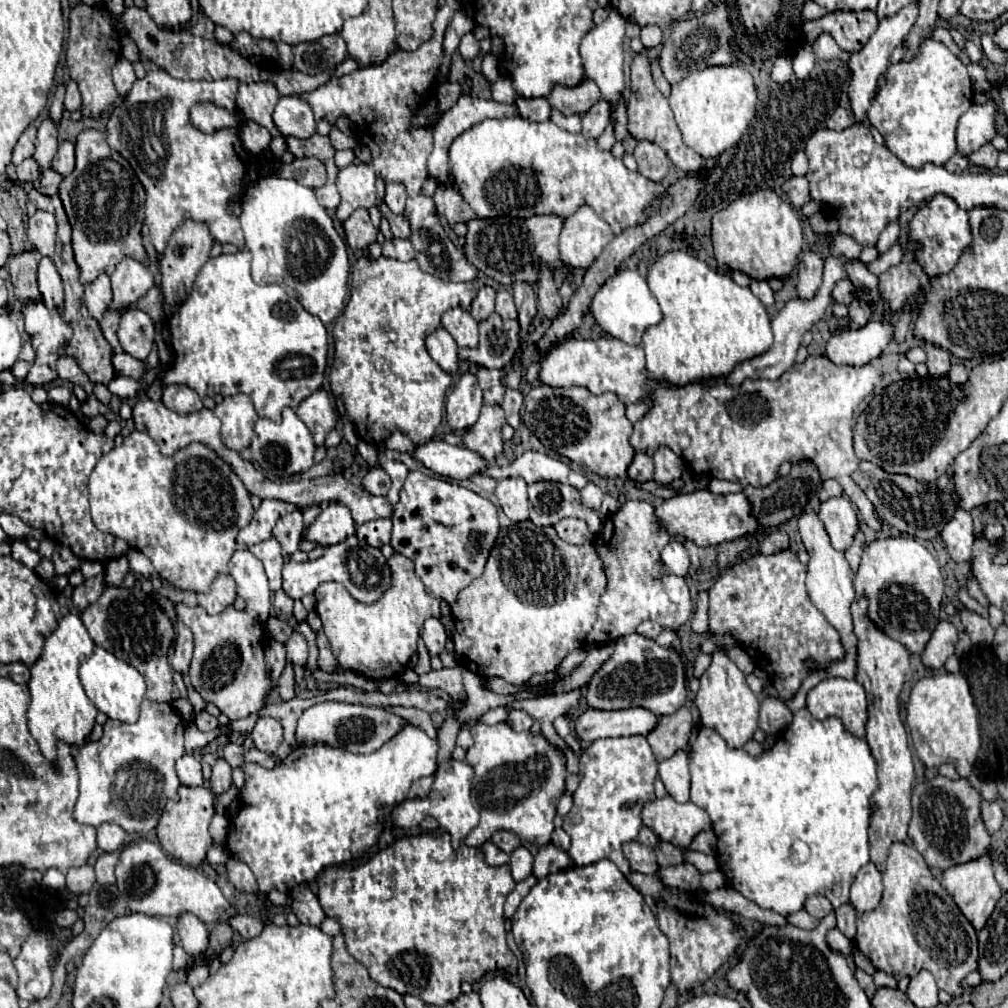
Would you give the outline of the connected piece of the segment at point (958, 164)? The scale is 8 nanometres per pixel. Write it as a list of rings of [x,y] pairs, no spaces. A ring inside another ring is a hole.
[[[955,153],[955,155],[945,163],[945,169],[947,169],[947,171],[953,171],[953,173],[965,171],[967,167],[969,167],[969,159],[963,157],[963,155],[959,155],[959,153]]]

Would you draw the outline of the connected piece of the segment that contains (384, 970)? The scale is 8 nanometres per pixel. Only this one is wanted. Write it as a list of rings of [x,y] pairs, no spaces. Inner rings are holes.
[[[441,833],[439,837],[403,837],[375,853],[363,865],[333,865],[319,875],[317,887],[317,897],[325,915],[341,923],[347,951],[365,965],[373,981],[401,995],[411,993],[429,1005],[447,1005],[461,993],[461,981],[475,983],[493,969],[517,971],[515,955],[505,941],[503,917],[505,897],[515,889],[511,869],[507,865],[487,865],[477,847],[473,849],[462,843],[454,849],[449,833]]]

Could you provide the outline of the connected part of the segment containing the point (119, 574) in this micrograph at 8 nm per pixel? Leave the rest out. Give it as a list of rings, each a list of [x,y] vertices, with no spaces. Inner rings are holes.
[[[119,557],[119,559],[113,559],[109,563],[105,563],[105,585],[117,585],[121,587],[125,575],[129,573],[129,563],[127,563],[127,557]]]

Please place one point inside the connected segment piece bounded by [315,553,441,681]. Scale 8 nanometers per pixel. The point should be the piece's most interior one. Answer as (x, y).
(377, 640)

